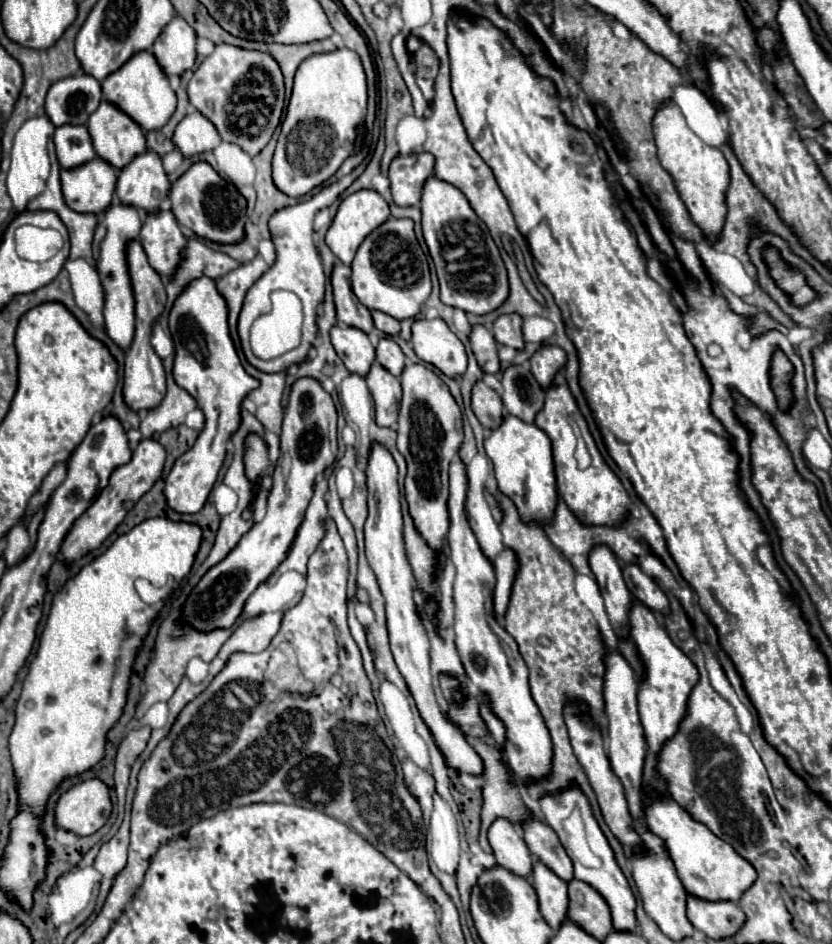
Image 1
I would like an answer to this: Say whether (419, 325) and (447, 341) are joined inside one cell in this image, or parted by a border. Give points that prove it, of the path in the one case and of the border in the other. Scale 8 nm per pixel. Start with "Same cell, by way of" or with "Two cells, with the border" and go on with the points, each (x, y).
Same cell, by way of (433, 340)

